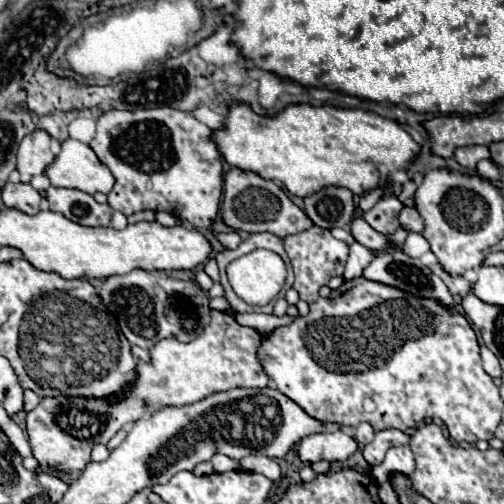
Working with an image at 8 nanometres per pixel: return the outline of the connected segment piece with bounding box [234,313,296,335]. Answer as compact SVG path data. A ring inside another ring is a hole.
M242 313L242 315L234 315L234 319L244 325L244 327L250 327L254 331L258 331L260 335L266 335L270 333L272 329L276 329L278 325L284 325L284 323L290 323L294 321L295 316L284 315L284 317L276 317L276 315L264 315L264 313Z

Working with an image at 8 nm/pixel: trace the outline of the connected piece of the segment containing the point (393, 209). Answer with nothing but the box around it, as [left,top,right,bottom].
[362,195,402,233]

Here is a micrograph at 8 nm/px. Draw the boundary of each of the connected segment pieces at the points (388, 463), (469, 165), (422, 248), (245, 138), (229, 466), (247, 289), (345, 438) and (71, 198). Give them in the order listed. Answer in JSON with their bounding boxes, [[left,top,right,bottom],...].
[[372,445,414,483],[454,145,490,171],[402,233,430,257],[212,101,420,197],[210,453,242,473],[226,251,286,305],[298,427,358,463],[46,187,112,227]]

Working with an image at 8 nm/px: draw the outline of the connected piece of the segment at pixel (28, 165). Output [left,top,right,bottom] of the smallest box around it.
[16,129,54,183]

